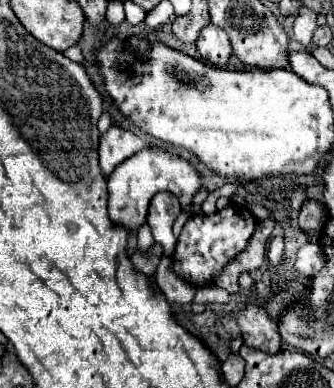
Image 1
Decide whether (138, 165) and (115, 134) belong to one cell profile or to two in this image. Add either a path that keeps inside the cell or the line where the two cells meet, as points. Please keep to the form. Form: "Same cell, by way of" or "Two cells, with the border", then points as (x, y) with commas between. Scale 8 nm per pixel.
Two cells, with the border (107, 178), (116, 170), (117, 166), (132, 158), (138, 151), (149, 148), (149, 146)

